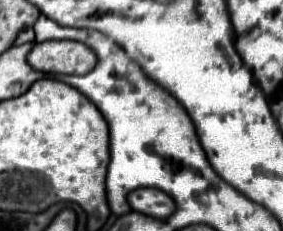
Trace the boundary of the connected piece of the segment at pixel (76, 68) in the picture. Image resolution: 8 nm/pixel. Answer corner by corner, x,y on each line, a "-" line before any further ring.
43,41
35,43
27,61
43,73
85,75
95,67
95,53
79,41

